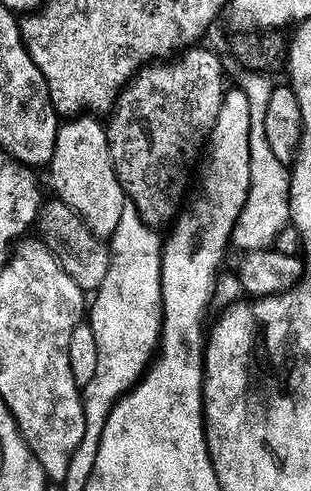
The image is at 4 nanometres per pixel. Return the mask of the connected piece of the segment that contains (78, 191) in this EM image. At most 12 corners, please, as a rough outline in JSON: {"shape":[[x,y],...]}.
{"shape":[[91,115],[58,128],[49,166],[60,202],[98,238],[126,201],[108,130]]}

